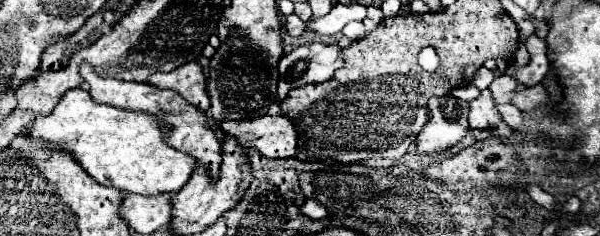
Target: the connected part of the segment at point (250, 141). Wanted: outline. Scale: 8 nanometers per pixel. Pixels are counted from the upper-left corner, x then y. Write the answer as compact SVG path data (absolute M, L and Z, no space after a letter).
M257 116L249 120L223 120L221 132L233 136L241 148L253 148L267 158L295 156L297 132L287 116Z

